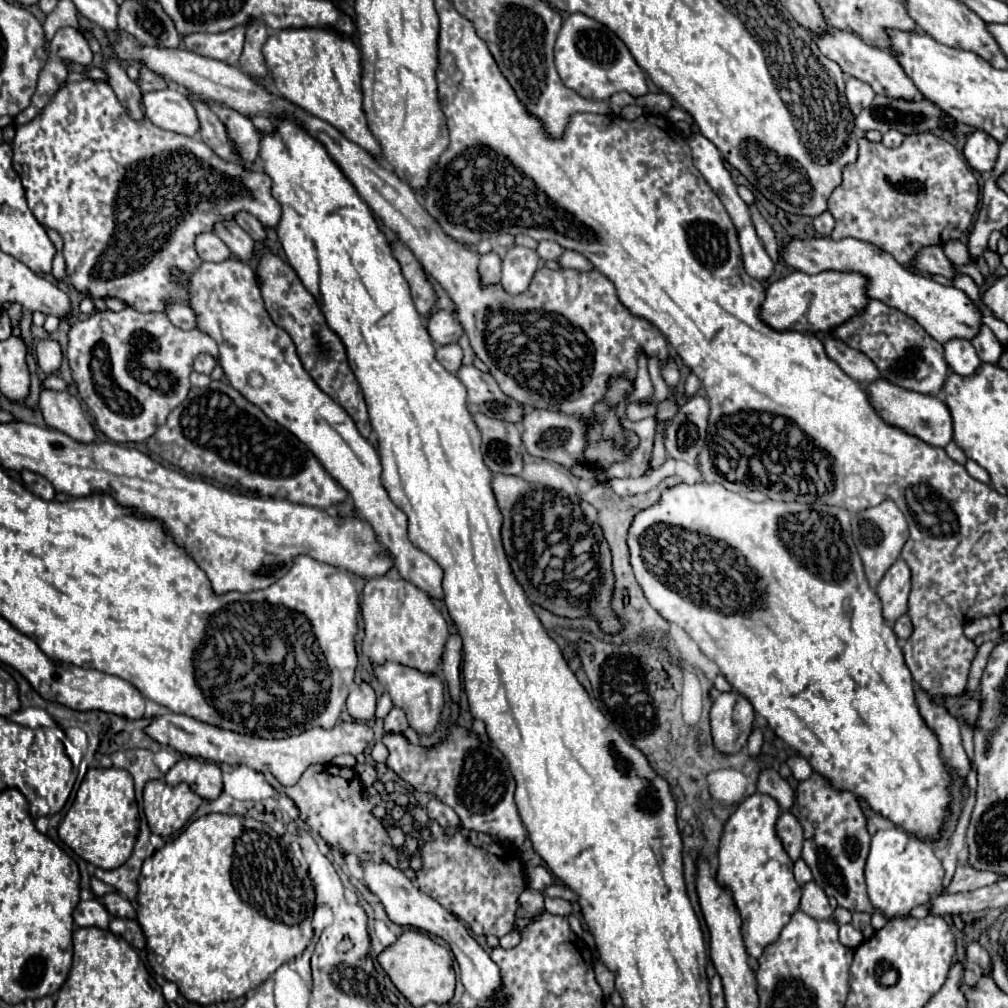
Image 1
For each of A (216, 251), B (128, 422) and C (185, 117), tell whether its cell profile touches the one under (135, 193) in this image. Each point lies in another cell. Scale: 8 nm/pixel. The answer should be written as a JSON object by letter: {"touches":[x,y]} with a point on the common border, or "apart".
{"A":{"touches":[194,244]},"B":{"touches":[143,311]},"C":{"touches":[169,130]}}

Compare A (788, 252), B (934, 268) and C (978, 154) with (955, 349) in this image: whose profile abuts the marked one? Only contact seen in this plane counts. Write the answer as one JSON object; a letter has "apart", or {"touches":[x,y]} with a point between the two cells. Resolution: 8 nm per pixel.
{"A":{"touches":[956,337]},"B":"apart","C":"apart"}

